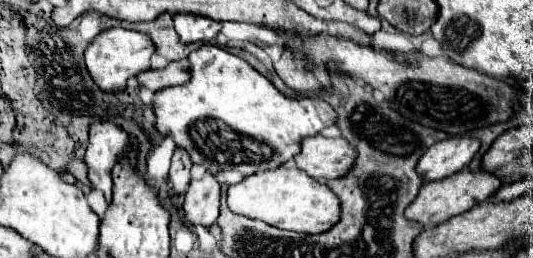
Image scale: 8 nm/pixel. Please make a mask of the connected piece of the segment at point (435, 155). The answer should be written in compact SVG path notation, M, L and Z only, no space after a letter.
M448 138L432 144L418 160L416 172L424 182L442 180L462 170L478 152L480 142L472 138Z

